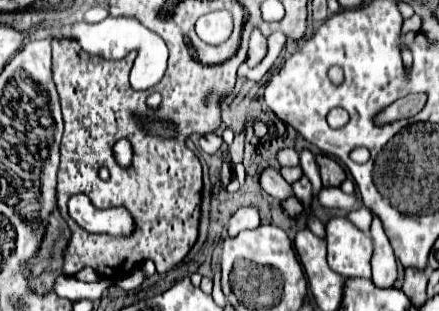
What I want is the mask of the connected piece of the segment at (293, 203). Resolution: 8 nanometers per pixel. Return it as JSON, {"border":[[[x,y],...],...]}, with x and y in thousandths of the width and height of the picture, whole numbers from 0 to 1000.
{"border":[[[663,627],[654,646],[645,646],[645,672],[658,685],[658,698],[672,704],[690,678],[690,653],[672,627]]]}

